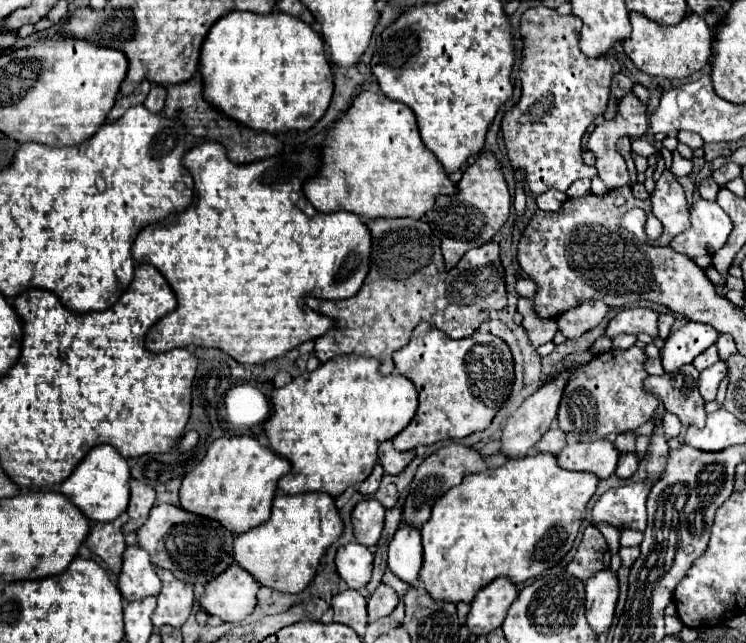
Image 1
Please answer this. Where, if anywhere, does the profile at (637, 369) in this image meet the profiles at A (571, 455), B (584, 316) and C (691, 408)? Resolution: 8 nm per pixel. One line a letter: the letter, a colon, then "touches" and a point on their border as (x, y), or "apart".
A: touches (594, 439)
B: apart
C: touches (648, 391)

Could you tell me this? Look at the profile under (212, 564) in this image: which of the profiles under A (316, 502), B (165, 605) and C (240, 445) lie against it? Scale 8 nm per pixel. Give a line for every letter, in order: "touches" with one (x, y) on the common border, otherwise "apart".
A: touches (232, 549)
B: touches (174, 575)
C: touches (208, 517)

